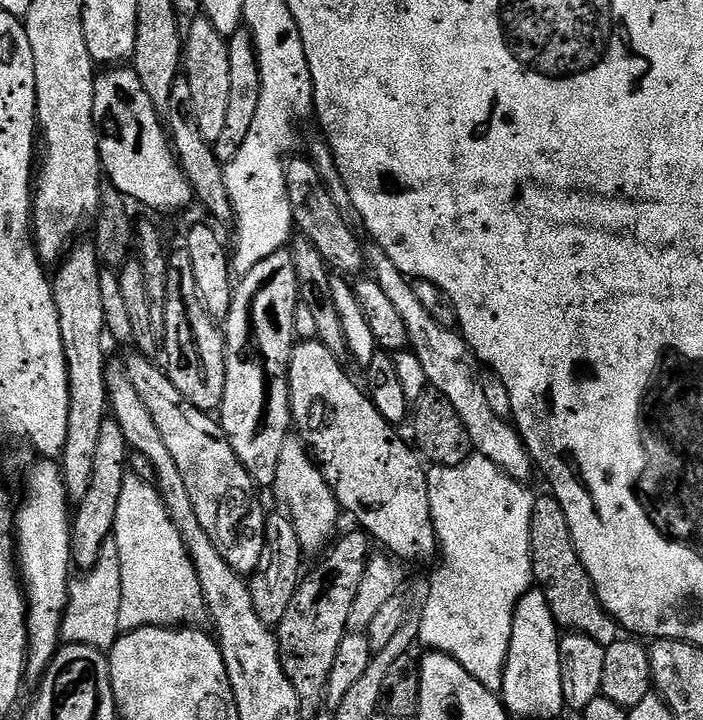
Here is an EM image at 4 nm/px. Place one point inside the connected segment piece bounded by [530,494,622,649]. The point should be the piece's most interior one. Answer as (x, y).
(556, 567)

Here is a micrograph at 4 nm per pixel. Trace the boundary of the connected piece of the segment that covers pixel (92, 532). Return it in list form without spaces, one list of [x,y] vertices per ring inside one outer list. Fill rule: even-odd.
[[[111,418],[102,422],[102,431],[98,433],[98,446],[94,453],[94,466],[90,473],[90,486],[86,494],[79,497],[72,517],[72,562],[77,569],[87,570],[98,562],[102,546],[112,536],[114,518],[118,518],[118,501],[122,498],[122,486],[129,471],[130,449],[122,426]]]

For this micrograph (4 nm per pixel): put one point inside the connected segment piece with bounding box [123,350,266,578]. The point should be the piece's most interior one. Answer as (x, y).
(225, 499)

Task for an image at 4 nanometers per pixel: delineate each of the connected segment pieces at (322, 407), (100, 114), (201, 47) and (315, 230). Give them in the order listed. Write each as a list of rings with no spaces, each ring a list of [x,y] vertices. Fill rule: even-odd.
[[[300,342],[293,347],[288,371],[292,423],[314,454],[341,509],[347,515],[349,512],[360,523],[357,525],[393,557],[401,561],[428,560],[437,555],[438,541],[432,525],[425,465],[417,449],[378,414],[367,391],[344,373],[344,367],[319,342]]]
[[[112,66],[97,75],[94,122],[103,175],[129,201],[137,200],[156,212],[176,212],[193,203],[192,187],[172,151],[161,113],[150,102],[142,82],[138,82],[135,68]]]
[[[203,14],[187,25],[182,72],[190,82],[190,91],[194,98],[194,115],[198,117],[202,138],[215,142],[226,127],[230,99],[230,50],[226,37],[218,34],[218,30],[214,30],[214,26]]]
[[[293,155],[284,165],[286,174],[286,190],[290,198],[293,225],[306,237],[322,254],[329,269],[339,269],[341,273],[353,274],[366,268],[366,248],[356,237],[354,229],[348,225],[349,217],[338,210],[334,198],[330,198],[330,190],[326,182],[322,182],[322,174],[312,165],[311,159]]]

